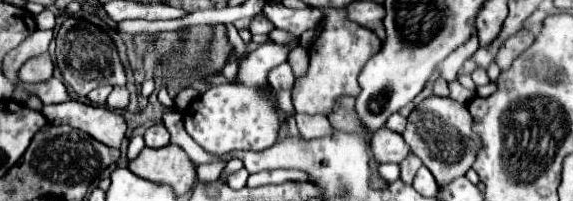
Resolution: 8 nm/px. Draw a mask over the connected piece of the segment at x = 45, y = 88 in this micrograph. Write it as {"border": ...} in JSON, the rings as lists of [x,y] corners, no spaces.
{"border":[[[51,79],[51,81],[39,83],[39,85],[23,83],[23,87],[25,87],[29,93],[35,93],[45,105],[49,105],[49,103],[63,103],[63,101],[69,99],[67,89],[65,89],[65,85],[63,85],[59,79]]]}

